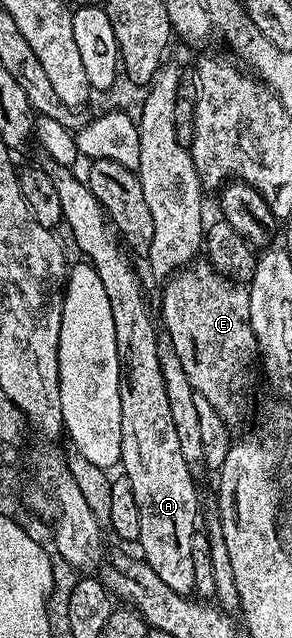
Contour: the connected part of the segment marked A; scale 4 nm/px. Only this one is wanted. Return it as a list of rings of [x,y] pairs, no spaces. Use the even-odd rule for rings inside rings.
[[[47,159],[45,163],[44,170],[60,194],[60,206],[64,206],[62,219],[65,227],[70,227],[75,246],[100,274],[100,282],[104,282],[104,290],[108,293],[108,302],[112,302],[116,350],[124,369],[120,468],[128,482],[132,482],[132,494],[136,494],[136,506],[140,506],[137,543],[142,544],[141,559],[156,570],[164,586],[176,590],[176,594],[181,596],[190,596],[194,592],[192,538],[199,527],[199,485],[189,473],[189,464],[180,451],[180,438],[176,436],[176,422],[172,422],[164,370],[160,366],[160,328],[154,325],[155,313],[154,316],[150,313],[150,304],[142,293],[142,280],[130,261],[131,253],[124,247],[117,228],[108,222],[106,209],[96,194],[92,194],[89,183],[82,181],[81,184],[70,173],[69,167],[52,159]]]

